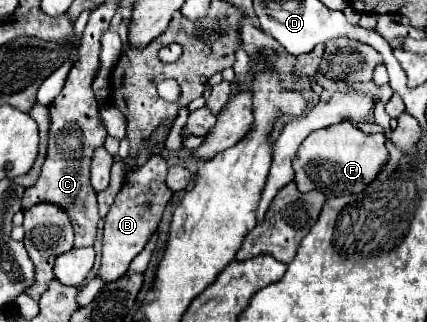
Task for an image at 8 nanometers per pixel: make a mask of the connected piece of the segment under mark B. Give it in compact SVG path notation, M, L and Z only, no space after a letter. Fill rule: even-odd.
M152 155L144 167L128 173L124 187L120 189L114 205L110 207L110 211L106 215L104 245L102 245L102 267L98 271L106 281L120 279L126 273L130 261L144 249L148 239L154 235L154 231L162 219L164 207L168 205L168 201L172 197L172 191L164 183L166 169L168 169L168 163L160 155ZM146 201L152 205L148 211L142 209L142 203L146 203Z

